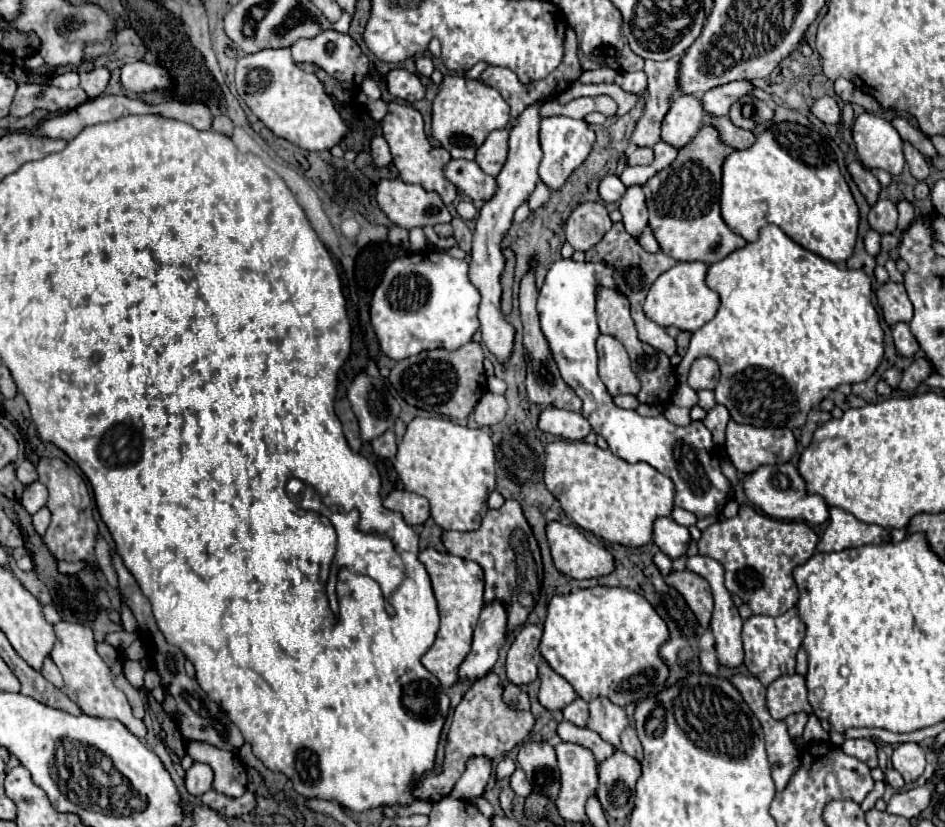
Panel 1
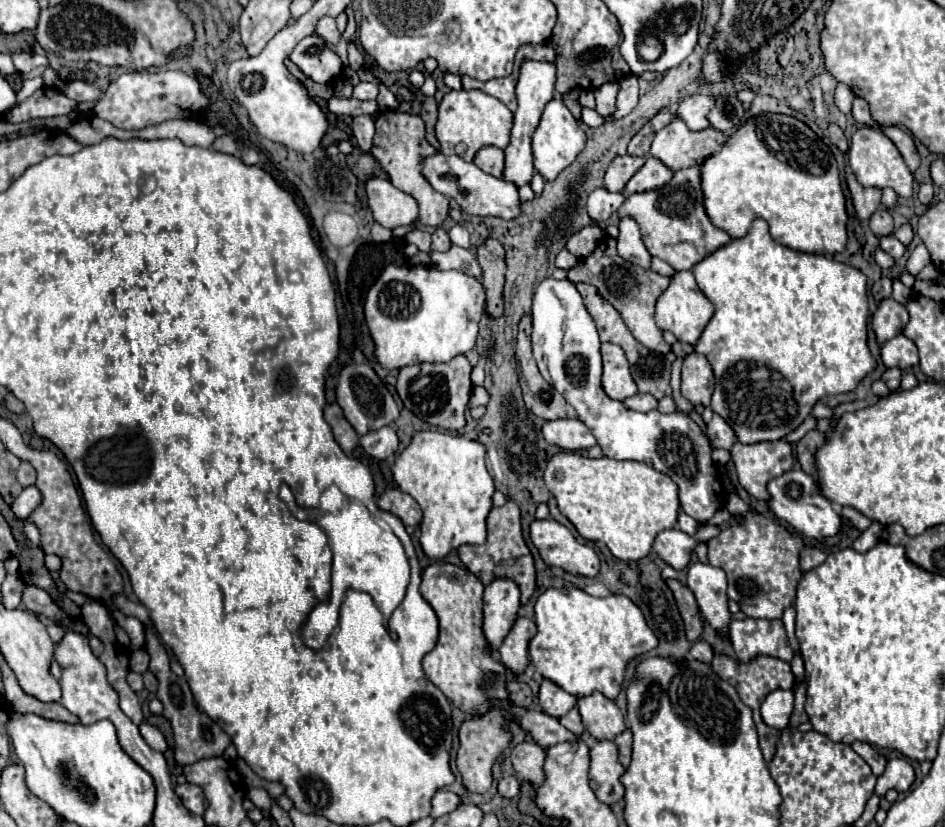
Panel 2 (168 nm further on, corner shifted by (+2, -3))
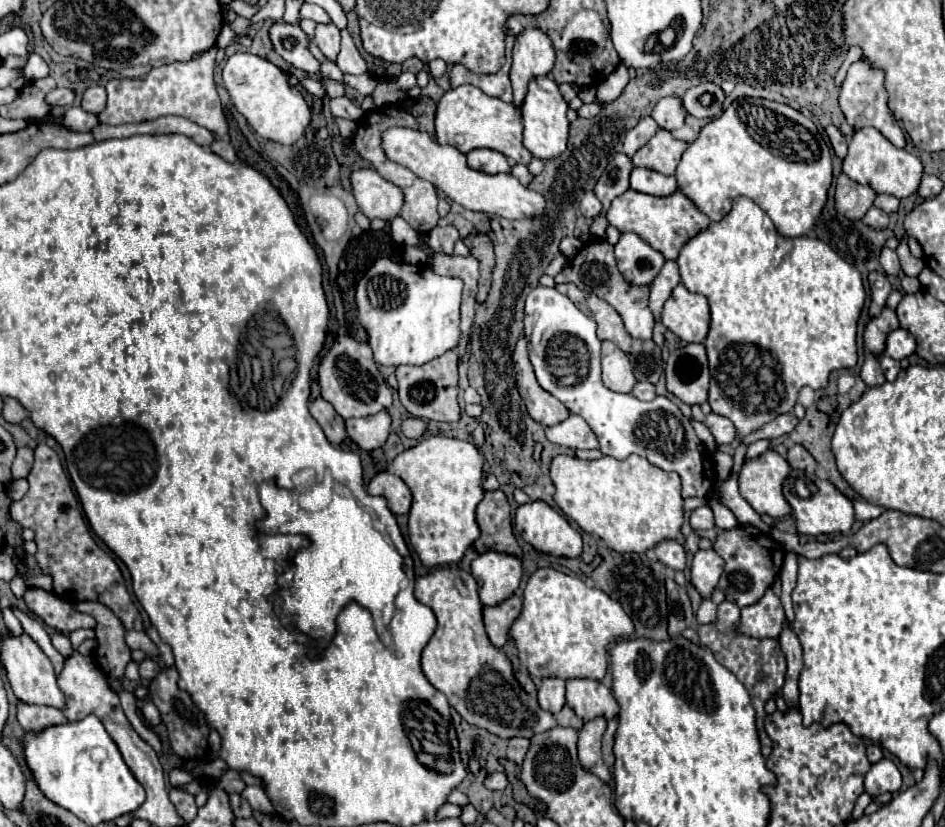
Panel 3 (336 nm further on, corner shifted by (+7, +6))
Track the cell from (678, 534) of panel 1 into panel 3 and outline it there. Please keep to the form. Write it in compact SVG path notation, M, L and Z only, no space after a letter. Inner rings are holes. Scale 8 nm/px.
M665 539L655 547L655 555L657 559L671 567L673 571L683 571L687 565L687 555L685 555L685 547L683 543L675 541L675 539Z

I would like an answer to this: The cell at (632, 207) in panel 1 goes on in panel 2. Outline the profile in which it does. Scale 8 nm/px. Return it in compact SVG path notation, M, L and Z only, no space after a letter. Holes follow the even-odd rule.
M624 216L620 220L620 234L618 234L618 252L624 260L632 264L640 264L642 268L650 266L650 252L646 250L642 236L640 236L640 226L634 216Z

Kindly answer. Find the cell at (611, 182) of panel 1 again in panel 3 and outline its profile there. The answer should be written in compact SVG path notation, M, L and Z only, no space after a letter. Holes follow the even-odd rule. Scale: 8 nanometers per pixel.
M589 191L589 193L583 197L579 209L581 209L581 213L583 213L585 219L593 219L593 217L597 217L597 215L601 213L601 203L599 203L599 199L595 199L595 195Z

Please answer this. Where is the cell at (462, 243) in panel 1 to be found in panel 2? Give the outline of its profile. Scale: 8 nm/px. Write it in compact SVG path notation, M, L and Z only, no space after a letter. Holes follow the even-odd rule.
M452 244L450 250L446 252L432 252L432 264L436 264L436 268L452 268L452 270L468 272L470 276L476 278L480 278L482 274L476 254L470 248L462 248L456 244Z

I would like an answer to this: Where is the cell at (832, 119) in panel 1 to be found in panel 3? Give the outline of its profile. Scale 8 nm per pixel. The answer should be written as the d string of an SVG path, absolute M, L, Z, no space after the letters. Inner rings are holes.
M829 125L829 127L825 129L825 133L827 133L827 137L829 137L831 145L833 145L835 155L837 155L839 159L845 159L845 155L847 155L847 141L845 141L845 137L839 133L839 129L833 127L833 125Z

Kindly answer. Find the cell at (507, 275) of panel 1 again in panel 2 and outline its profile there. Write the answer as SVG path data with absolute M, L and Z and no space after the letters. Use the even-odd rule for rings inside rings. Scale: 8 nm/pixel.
M490 238L478 246L478 262L484 270L482 284L486 288L486 312L492 318L504 314L504 280L506 280L506 254L504 246Z

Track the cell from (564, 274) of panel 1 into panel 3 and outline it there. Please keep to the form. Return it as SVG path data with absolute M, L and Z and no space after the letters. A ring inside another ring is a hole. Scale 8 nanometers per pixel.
M535 287L527 295L524 307L524 335L529 341L529 359L533 363L539 385L557 397L571 413L581 415L589 427L595 431L599 439L599 449L603 455L611 455L615 459L625 459L629 455L641 455L649 459L655 467L663 471L675 471L683 483L683 497L701 497L709 499L715 475L709 471L709 455L705 445L697 439L691 421L681 413L681 409L669 401L667 397L655 397L653 401L639 401L629 393L615 393L607 389L601 381L601 341L595 335L595 321L583 315L567 295L561 295L549 287Z

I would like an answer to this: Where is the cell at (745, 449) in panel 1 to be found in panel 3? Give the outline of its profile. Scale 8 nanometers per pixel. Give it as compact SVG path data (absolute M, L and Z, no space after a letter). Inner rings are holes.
M765 451L743 465L739 473L741 497L763 515L777 519L791 517L791 507L783 497L783 481L789 477L789 463L775 451Z

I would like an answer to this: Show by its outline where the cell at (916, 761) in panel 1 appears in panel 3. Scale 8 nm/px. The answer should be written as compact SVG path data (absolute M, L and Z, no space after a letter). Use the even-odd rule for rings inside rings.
M881 759L879 763L871 765L869 773L865 775L865 791L871 797L877 797L885 791L895 793L899 791L899 787L901 787L901 773L889 759Z

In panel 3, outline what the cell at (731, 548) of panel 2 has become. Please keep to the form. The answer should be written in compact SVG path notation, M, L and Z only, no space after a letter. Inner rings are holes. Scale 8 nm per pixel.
M739 525L737 529L721 533L715 539L713 549L725 559L725 569L717 583L717 589L721 589L725 599L735 603L737 607L747 607L751 603L757 603L763 597L763 591L771 587L771 583L779 575L785 559L783 547L775 543L769 535L761 533L751 525Z

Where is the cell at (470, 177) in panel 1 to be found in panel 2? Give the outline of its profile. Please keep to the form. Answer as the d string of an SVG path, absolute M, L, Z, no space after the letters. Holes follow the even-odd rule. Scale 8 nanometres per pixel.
M436 154L430 156L428 160L424 160L424 176L426 180L432 184L434 190L454 198L458 202L458 206L468 212L468 214L476 214L476 216L500 216L500 218L514 218L518 214L518 188L514 184L508 184L502 178L494 178L486 172L482 172L474 162L464 162L460 156L444 156L444 154Z

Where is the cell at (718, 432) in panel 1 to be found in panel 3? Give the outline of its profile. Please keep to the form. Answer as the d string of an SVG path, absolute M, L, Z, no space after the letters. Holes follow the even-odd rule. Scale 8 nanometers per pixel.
M709 413L707 419L705 419L705 425L707 425L707 429L713 433L713 437L715 437L715 441L717 441L719 445L723 445L723 443L731 445L731 443L735 441L735 437L737 437L735 425L733 425L727 417L723 417L723 415Z

